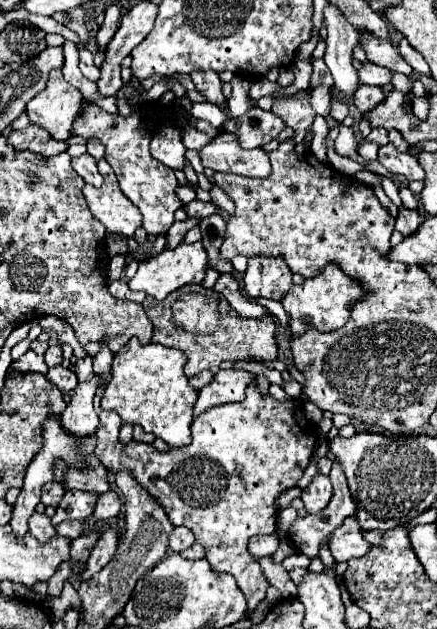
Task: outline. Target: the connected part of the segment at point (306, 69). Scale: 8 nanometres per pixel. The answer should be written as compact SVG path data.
M295 58L295 62L291 64L291 70L293 70L293 74L295 74L295 82L293 82L291 86L287 86L287 88L277 90L277 92L273 94L273 98L291 96L291 94L295 94L295 92L299 92L299 90L307 90L309 80L311 80L311 64L313 64L313 58L309 58L309 60L299 60L299 58Z

